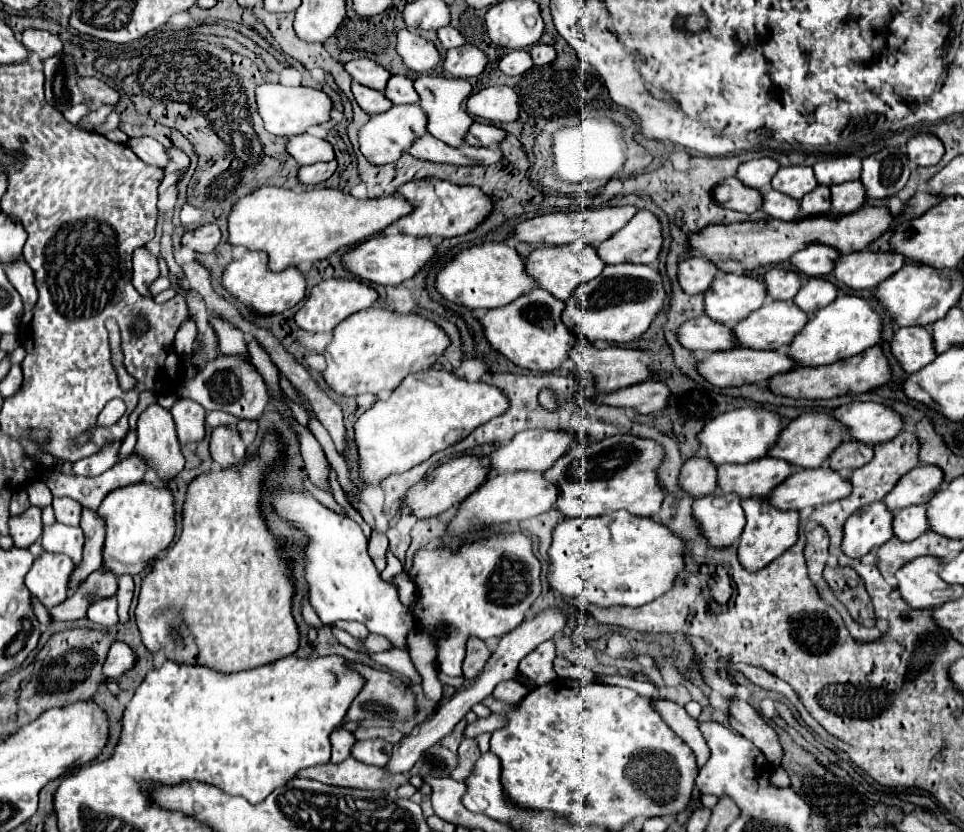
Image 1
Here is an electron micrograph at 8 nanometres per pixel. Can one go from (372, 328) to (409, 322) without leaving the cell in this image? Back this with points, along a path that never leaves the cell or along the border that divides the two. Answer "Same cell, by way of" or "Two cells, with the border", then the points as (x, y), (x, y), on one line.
Same cell, by way of (391, 324)

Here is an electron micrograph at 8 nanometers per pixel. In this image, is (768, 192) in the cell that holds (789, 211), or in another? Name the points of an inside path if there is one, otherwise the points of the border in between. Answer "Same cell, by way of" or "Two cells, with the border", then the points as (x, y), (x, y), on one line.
Same cell, by way of (783, 199)

